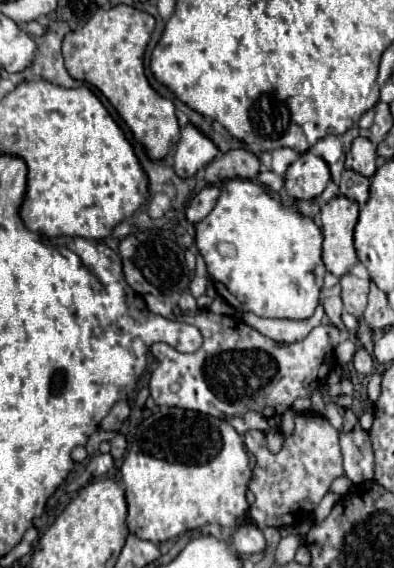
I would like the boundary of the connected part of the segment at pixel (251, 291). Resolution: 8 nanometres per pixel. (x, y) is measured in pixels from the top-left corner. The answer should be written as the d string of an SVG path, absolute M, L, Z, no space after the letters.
M229 179L213 211L195 223L195 246L207 263L207 271L215 283L217 293L237 311L253 311L259 317L279 319L307 319L319 305L319 291L323 287L325 265L321 261L321 229L317 223L299 211L285 207L279 199L269 195L263 185L249 179Z

